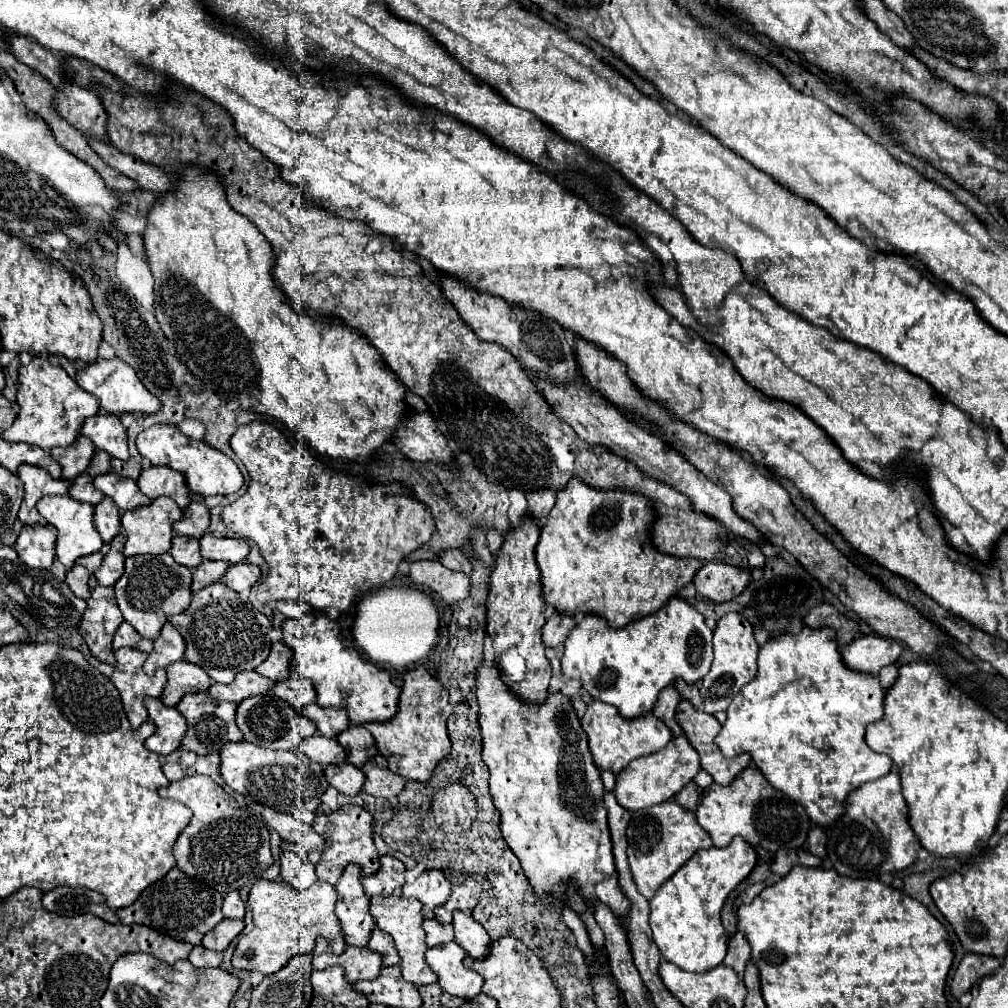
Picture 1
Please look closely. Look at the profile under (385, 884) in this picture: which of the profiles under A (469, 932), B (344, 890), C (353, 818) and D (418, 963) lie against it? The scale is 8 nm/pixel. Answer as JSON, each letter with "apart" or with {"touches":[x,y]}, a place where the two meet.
{"A":"apart","B":{"touches":[363,887]},"C":{"touches":[376,870]},"D":{"touches":[384,896]}}

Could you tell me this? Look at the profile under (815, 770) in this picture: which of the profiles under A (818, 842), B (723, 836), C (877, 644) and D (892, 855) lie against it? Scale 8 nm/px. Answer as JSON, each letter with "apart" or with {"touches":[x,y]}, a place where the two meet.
{"A":{"touches":[819,825]},"B":{"touches":[783,792]},"C":{"touches":[853,669]},"D":{"touches":[853,792]}}

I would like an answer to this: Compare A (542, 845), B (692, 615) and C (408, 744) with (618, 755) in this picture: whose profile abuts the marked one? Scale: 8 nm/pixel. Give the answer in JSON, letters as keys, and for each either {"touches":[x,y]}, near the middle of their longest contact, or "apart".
{"A":{"touches":[588,746]},"B":{"touches":[618,709]},"C":"apart"}

